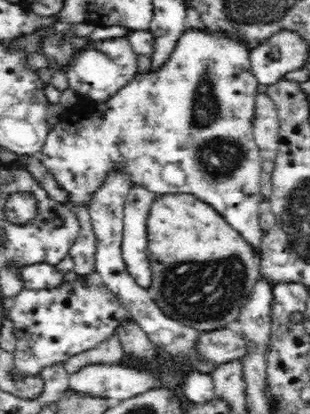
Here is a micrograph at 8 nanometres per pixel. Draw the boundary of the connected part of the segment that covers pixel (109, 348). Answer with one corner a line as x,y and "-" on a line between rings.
117,334
110,335
106,341
102,341
94,349
70,357
70,359
63,363
63,367
69,374
74,374
76,371
80,371
82,367
94,363
110,363
111,365
116,365
125,356
125,350
123,349
123,344
120,342
119,336

